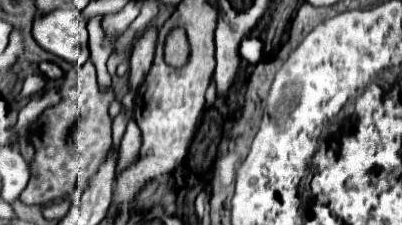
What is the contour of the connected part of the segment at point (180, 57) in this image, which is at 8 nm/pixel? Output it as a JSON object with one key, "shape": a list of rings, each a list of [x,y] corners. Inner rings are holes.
{"shape":[[[174,28],[166,38],[166,62],[170,66],[184,66],[188,60],[188,40],[180,28]]]}

